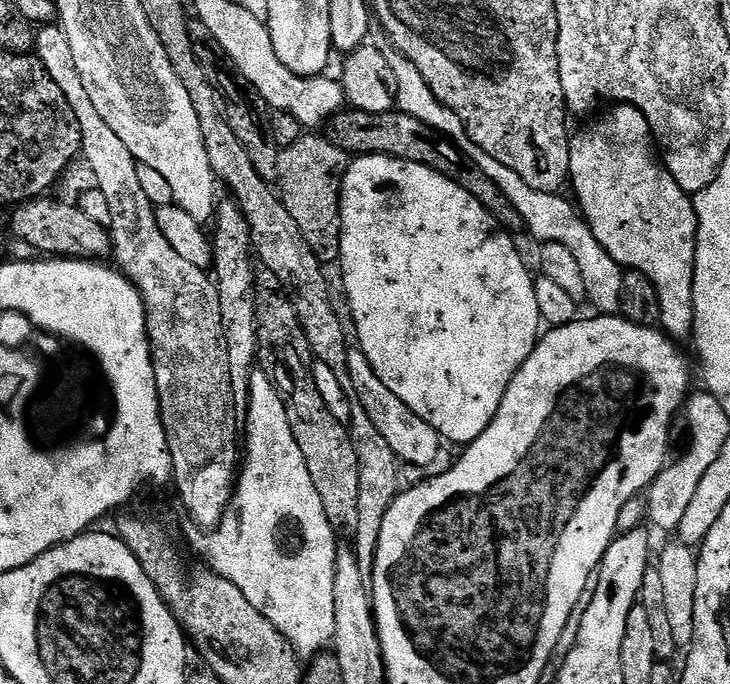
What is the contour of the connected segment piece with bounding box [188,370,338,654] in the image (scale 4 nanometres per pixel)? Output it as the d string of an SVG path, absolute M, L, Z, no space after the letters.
M256 370L252 374L252 395L248 399L250 407L250 425L252 424L252 449L242 460L242 467L238 472L238 479L235 481L235 489L232 493L231 503L224 511L224 516L219 525L211 531L201 531L199 528L189 527L188 540L205 556L207 567L213 572L217 572L222 578L234 582L242 594L246 594L246 602L254 606L265 618L285 636L297 653L315 654L327 649L332 643L334 634L334 562L336 561L336 549L338 547L337 529L333 528L330 521L326 518L322 498L318 498L318 490L314 490L314 478L310 478L310 470L306 470L306 458L302 458L302 450L298 450L298 442L294 442L294 434L290 434L290 422L286 418L286 410L282 406L282 398L278 398L278 390L268 383L268 376L265 372Z

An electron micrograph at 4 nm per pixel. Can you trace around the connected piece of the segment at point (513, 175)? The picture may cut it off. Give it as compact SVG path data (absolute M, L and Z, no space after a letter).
M395 50L389 51L387 57L390 62L390 70L394 70L394 78L398 82L396 108L410 114L410 118L418 118L418 122L426 122L426 126L438 130L448 137L456 147L467 152L471 160L478 162L480 169L498 185L498 190L502 190L502 194L506 194L506 198L510 198L514 210L518 210L518 214L524 219L524 228L527 231L532 231L537 236L537 241L567 246L570 254L574 254L574 258L578 261L578 267L582 269L582 278L586 281L587 303L592 303L596 307L593 309L600 314L619 313L621 311L622 278L625 269L621 268L618 262L614 262L614 258L610 258L610 254L606 254L602 242L598 242L598 238L594 238L594 234L584 220L579 207L569 197L568 201L564 194L534 190L519 174L510 170L510 166L498 162L498 158L490 158L490 154L486 154L486 150L482 150L482 146L478 146L468 137L462 126L462 118L458 118L456 111L434 96L434 90L430 90L426 78L422 78L422 74L418 74L418 66L414 66L414 62L410 62L402 53Z

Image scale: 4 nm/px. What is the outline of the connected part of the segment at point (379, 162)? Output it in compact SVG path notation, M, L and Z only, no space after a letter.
M357 155L349 163L348 172L344 175L342 194L340 195L340 217L342 218L342 238L340 239L338 263L340 263L340 272L344 275L344 292L348 295L348 308L352 311L353 322L356 323L356 336L360 339L360 344L358 344L359 351L364 352L366 358L370 358L370 366L374 366L374 374L378 374L378 378L382 378L382 382L386 382L386 386L390 386L390 390L394 390L394 394L398 394L398 398L402 398L402 402L406 402L406 406L410 406L410 410L414 410L414 414L418 414L418 418L422 418L435 432L439 432L445 441L453 440L454 443L460 444L459 446L471 444L473 440L477 440L488 429L490 422L498 414L498 406L502 402L510 382L516 377L516 371L524 365L526 358L530 358L530 354L536 348L538 337L542 332L542 321L540 311L538 310L538 298L536 297L536 281L533 273L528 273L528 268L524 265L524 260L520 257L520 252L516 249L515 242L512 241L513 233L501 228L500 223L496 221L496 217L491 212L488 212L486 206L482 206L482 202L478 202L478 198L474 198L474 194L470 194L467 188L458 186L450 178L442 175L442 173L435 172L433 168L427 168L418 162L399 160L393 156Z

